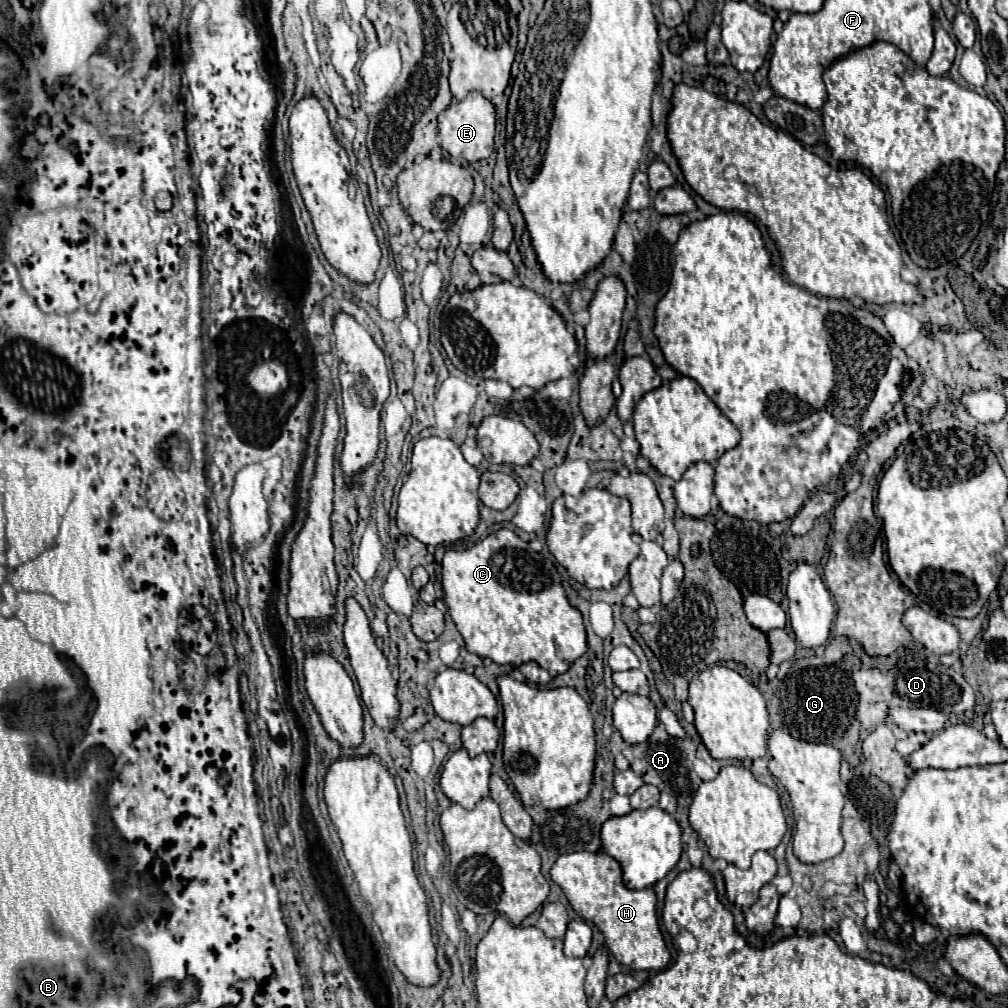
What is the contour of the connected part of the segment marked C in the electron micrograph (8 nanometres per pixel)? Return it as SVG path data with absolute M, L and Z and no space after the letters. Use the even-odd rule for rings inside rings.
M508 528L492 532L470 550L448 550L442 558L442 588L450 618L462 634L466 650L480 658L492 658L496 664L512 666L534 660L554 676L566 672L588 648L582 614L570 606L554 562L534 552L528 542Z

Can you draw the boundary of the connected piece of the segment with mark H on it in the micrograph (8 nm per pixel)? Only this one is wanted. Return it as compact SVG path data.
M586 850L562 854L552 864L550 876L562 888L574 912L590 920L604 934L606 946L622 966L630 970L662 970L668 966L670 952L658 926L654 890L628 890L622 884L620 864L612 856Z

